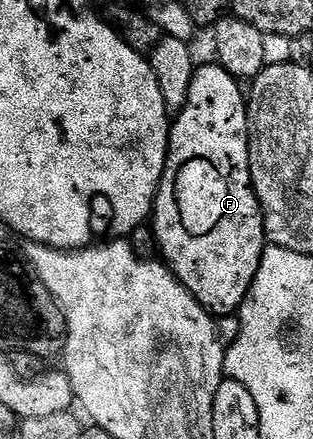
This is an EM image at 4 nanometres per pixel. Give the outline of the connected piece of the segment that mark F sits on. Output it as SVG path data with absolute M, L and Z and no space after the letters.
M220 65L214 67L199 66L192 77L192 83L188 89L188 101L182 112L173 120L170 128L170 148L166 154L166 164L162 180L158 186L158 195L154 198L154 210L152 212L152 226L154 228L154 242L161 258L167 267L174 273L174 277L183 283L188 293L196 300L204 310L209 311L211 316L233 316L246 299L248 289L256 277L256 269L262 260L262 252L268 246L266 230L264 229L264 217L262 206L254 192L254 186L250 180L250 126L246 116L247 96L240 88L239 80L230 76Z

